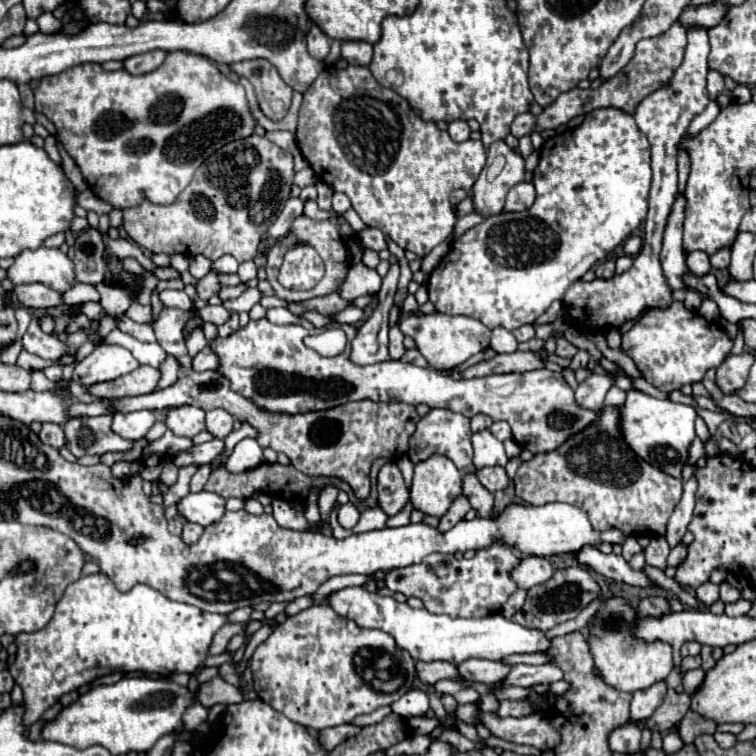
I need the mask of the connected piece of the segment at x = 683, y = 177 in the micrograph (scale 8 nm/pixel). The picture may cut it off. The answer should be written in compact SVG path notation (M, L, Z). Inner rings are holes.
M685 149L679 151L679 191L683 191L689 177L689 155Z

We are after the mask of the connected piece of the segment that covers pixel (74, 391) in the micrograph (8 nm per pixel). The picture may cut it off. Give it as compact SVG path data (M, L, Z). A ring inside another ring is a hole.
M69 381L69 391L71 391L71 395L73 395L73 397L75 397L77 401L83 401L83 403L93 403L93 401L103 401L103 399L97 399L97 397L89 395L87 387L83 387L83 385L79 385L79 383L73 383L73 381Z

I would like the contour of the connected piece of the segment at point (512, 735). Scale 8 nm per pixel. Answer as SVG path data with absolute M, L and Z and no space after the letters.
M477 709L479 723L483 723L493 737L531 745L539 751L553 749L557 745L557 731L549 727L549 721L543 719L539 713L525 715L525 717L499 717L497 713L485 713Z

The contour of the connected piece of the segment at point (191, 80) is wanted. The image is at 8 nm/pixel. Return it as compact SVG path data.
M173 51L173 53L167 53L165 57L165 63L161 67L157 67L155 71L151 73L145 73L145 75L129 75L127 71L105 71L99 63L83 63L81 67L71 67L69 71L63 71L61 75L53 75L49 79L41 79L37 91L35 91L35 109L45 113L47 119L57 127L57 135L59 135L59 141L61 145L65 147L65 151L73 157L73 161L79 165L85 181L89 183L91 191L113 203L117 209L125 209L125 207L135 207L135 205L141 205L143 203L143 195L151 201L151 203L157 203L157 205L171 205L179 195L177 195L177 183L191 183L193 179L193 173L197 171L197 167L217 149L221 149L225 143L231 143L231 141L237 141L237 139L245 139L253 133L253 125L255 125L255 119L249 111L249 105L247 105L247 97L245 97L245 89L239 85L239 83L233 83L231 79L227 79L219 69L217 65L203 57L203 55L195 55L195 53L187 53L187 51Z

